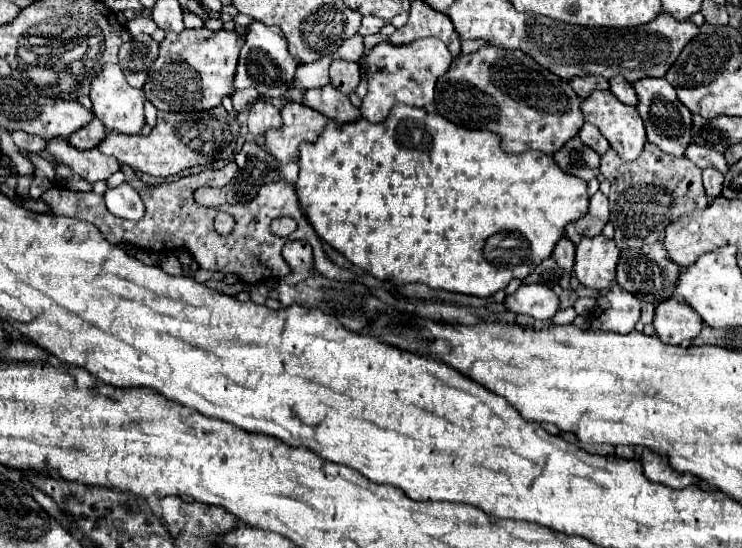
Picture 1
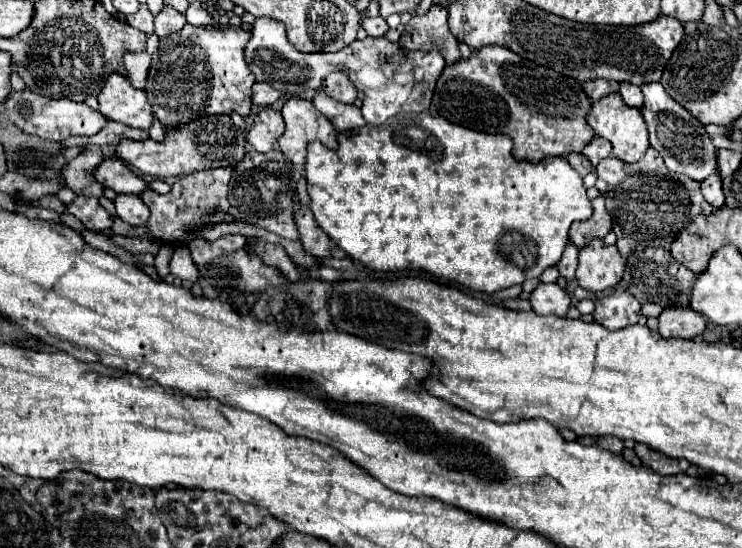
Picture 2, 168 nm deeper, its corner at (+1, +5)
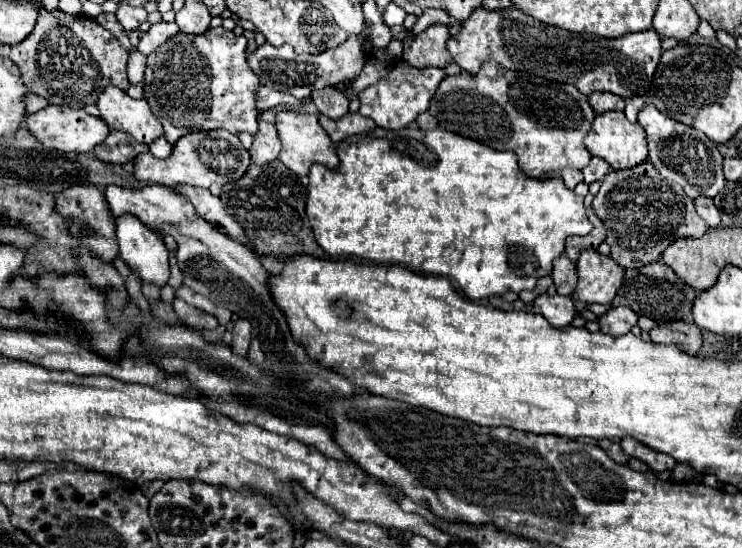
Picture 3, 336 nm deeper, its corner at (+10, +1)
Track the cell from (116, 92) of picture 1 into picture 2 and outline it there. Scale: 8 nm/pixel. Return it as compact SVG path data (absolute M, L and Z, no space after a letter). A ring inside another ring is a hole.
M120 72L108 76L104 88L98 94L100 112L114 122L128 124L132 128L148 130L152 126L154 114L146 100L146 92L130 86L128 78Z

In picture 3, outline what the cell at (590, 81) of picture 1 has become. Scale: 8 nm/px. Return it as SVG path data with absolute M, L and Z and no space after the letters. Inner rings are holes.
M591 94L589 102L591 102L591 106L593 106L593 110L597 114L603 114L603 112L609 112L609 110L623 110L625 108L623 98L617 98L613 94Z

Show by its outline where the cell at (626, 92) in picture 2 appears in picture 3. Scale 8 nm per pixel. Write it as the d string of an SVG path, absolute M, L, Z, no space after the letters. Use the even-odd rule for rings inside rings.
M637 96L637 98L627 98L627 100L625 100L625 116L627 116L627 120L629 120L629 122L637 122L637 116L639 116L639 112L643 110L643 106L645 106L645 100L643 100L641 96Z

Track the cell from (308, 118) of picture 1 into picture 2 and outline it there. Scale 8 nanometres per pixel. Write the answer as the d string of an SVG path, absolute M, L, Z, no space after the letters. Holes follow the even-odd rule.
M288 98L282 106L286 132L278 138L278 146L286 158L294 164L302 164L306 158L306 146L312 140L320 140L328 148L336 148L336 130L328 118L324 118L310 100Z

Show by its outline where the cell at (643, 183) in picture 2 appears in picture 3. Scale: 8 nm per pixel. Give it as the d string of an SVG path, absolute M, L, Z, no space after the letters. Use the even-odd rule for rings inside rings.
M647 160L633 170L611 170L601 180L593 212L607 228L611 258L623 268L637 268L661 260L663 250L679 238L701 238L709 228L697 214L693 200L681 186L669 184Z

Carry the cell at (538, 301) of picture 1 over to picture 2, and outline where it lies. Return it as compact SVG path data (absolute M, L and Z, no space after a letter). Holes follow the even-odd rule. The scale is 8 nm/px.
M538 284L530 294L530 304L532 304L532 310L540 316L546 316L546 314L564 316L572 300L558 284Z

